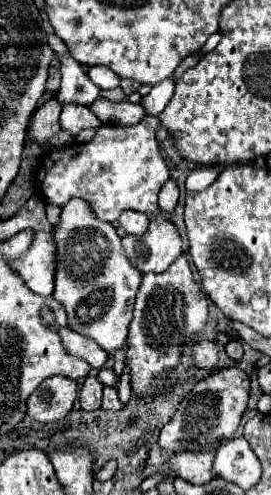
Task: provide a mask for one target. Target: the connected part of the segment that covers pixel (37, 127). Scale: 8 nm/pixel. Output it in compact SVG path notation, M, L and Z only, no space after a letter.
M52 98L52 100L48 100L42 108L38 108L36 114L34 114L32 120L30 120L28 136L30 136L32 140L40 142L44 152L48 150L48 146L46 146L46 144L48 144L48 138L50 138L52 134L58 134L58 132L62 130L62 128L60 128L60 122L58 122L60 112L62 112L62 104L60 104L56 98Z

